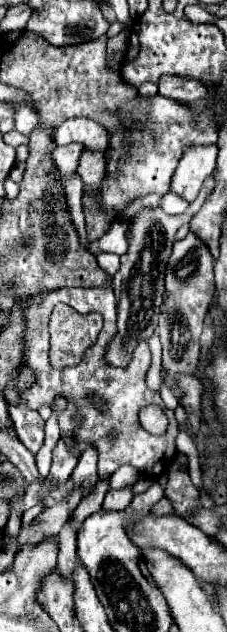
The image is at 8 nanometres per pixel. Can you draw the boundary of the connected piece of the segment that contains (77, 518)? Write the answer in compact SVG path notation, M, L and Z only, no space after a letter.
M98 481L96 489L92 491L92 495L88 495L88 497L80 503L80 507L74 511L72 525L74 525L76 529L84 523L84 519L86 519L88 515L92 515L94 511L98 511L98 509L102 507L102 499L104 499L106 493L108 493L108 481Z

